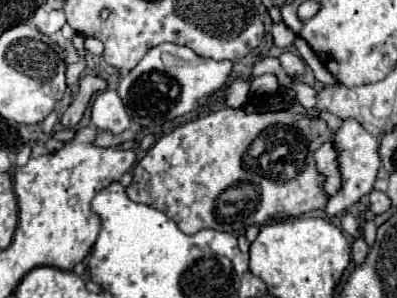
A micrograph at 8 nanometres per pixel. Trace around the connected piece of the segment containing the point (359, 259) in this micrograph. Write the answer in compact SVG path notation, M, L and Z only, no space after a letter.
M359 238L359 240L355 240L355 242L353 242L351 256L353 256L353 260L355 260L355 264L357 264L357 266L361 266L361 264L365 262L367 252L369 252L369 248L367 248L367 244L365 244L365 240L363 240L363 238Z

